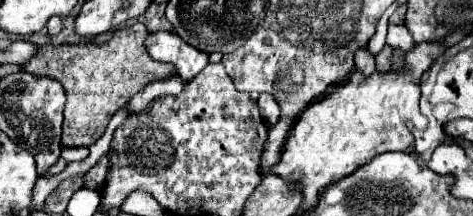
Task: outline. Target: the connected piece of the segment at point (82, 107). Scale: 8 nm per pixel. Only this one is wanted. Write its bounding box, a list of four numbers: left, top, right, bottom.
[21,22,175,146]

